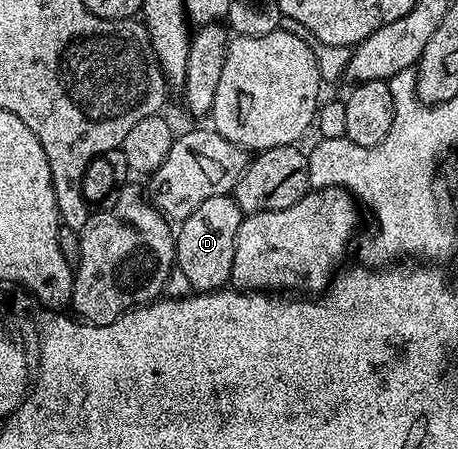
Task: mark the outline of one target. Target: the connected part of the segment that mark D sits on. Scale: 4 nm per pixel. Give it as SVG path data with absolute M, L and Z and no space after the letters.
M234 195L205 198L189 218L185 218L177 228L175 236L174 267L189 278L189 286L195 292L218 292L231 284L233 254L237 246L237 230L245 213L240 210Z

